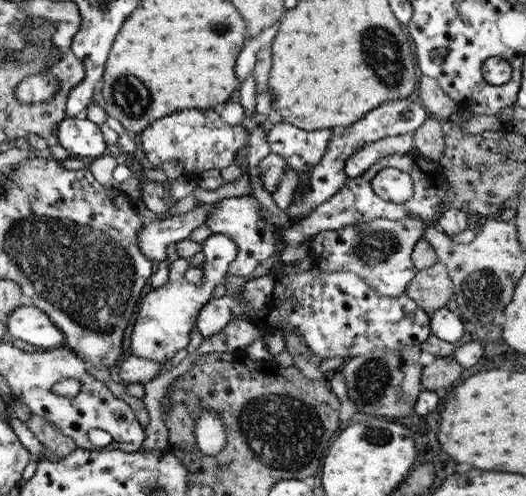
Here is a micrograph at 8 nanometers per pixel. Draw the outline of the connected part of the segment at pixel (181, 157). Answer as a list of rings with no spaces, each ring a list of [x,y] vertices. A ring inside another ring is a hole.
[[[185,109],[160,117],[139,134],[145,157],[153,166],[164,163],[182,165],[184,173],[193,179],[202,172],[229,168],[236,163],[237,152],[247,142],[247,130],[242,125],[227,125],[213,109]]]

